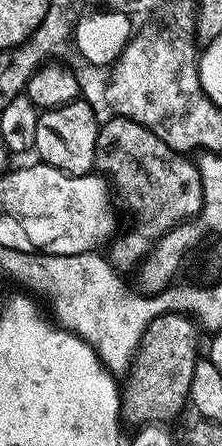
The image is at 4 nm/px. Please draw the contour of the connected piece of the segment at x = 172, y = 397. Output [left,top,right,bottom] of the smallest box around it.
[122,313,201,423]

